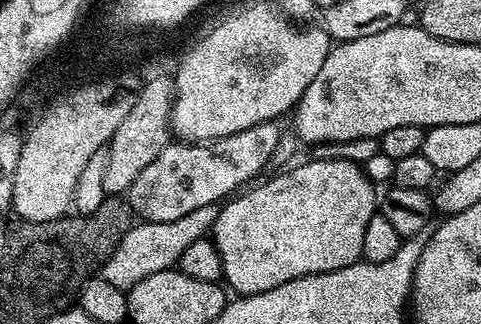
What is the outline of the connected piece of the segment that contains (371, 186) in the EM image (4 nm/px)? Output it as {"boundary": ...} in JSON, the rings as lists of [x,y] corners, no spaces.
{"boundary":[[[314,158],[309,161],[304,163],[303,166],[296,167],[295,170],[290,168],[285,172],[275,174],[274,177],[269,177],[262,187],[256,187],[254,191],[245,191],[231,197],[223,205],[219,216],[216,217],[216,222],[212,229],[212,240],[220,252],[222,276],[225,285],[231,291],[234,289],[233,293],[235,295],[241,296],[243,294],[268,292],[268,288],[280,288],[280,284],[284,284],[288,280],[332,272],[336,268],[344,268],[348,264],[352,264],[362,258],[364,228],[368,228],[368,220],[372,220],[372,216],[376,213],[376,194],[374,198],[375,183],[371,182],[370,178],[366,175],[365,169],[357,162],[349,162],[343,158]]]}

